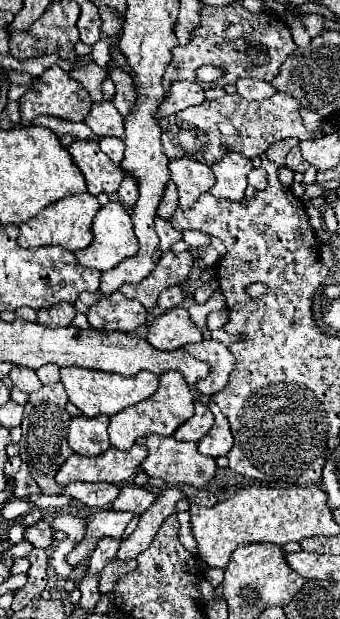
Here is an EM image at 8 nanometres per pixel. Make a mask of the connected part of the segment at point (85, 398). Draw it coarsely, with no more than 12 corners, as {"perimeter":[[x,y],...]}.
{"perimeter":[[63,367],[69,401],[87,417],[149,399],[159,379]]}

